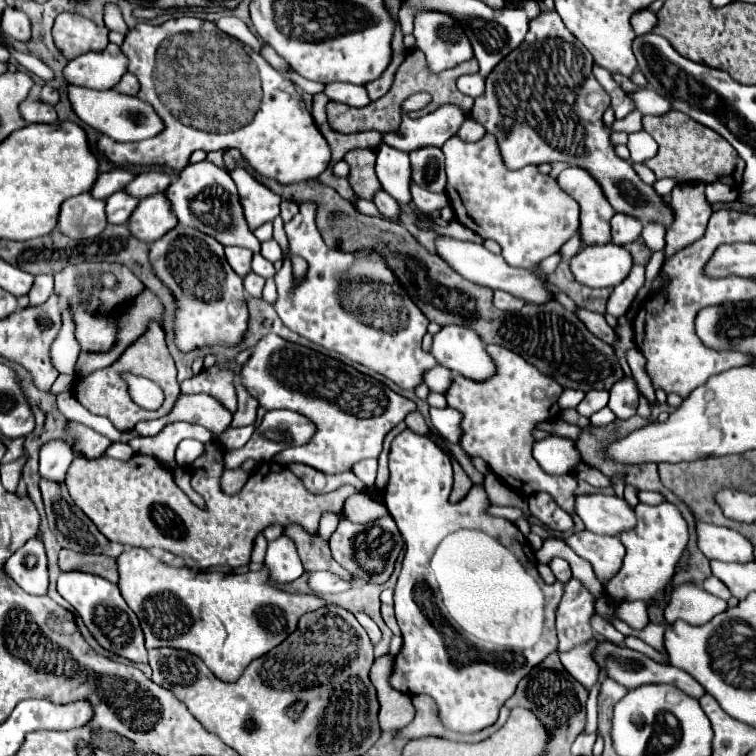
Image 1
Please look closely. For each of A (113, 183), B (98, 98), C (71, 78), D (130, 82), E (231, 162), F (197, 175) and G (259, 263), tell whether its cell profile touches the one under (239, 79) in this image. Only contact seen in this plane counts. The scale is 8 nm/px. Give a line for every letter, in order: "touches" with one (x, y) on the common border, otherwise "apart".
A: touches (123, 166)
B: touches (143, 139)
C: touches (125, 56)
D: touches (137, 80)
E: touches (240, 153)
F: touches (182, 168)
G: apart

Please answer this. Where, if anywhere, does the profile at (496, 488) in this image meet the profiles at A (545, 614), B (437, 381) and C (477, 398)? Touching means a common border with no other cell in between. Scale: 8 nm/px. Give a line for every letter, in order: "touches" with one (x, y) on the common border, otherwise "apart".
A: touches (486, 495)
B: apart
C: touches (507, 484)

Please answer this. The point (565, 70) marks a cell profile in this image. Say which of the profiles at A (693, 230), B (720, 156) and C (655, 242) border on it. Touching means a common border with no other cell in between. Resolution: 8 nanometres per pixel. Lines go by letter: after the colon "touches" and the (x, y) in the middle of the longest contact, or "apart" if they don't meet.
A: touches (673, 213)
B: touches (641, 123)
C: touches (658, 223)

